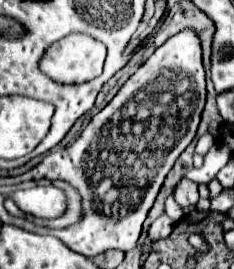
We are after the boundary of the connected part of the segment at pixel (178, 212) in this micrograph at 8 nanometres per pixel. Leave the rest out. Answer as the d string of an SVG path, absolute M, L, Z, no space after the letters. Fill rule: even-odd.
M172 193L165 201L164 214L175 219L175 221L183 218L183 208L175 201Z

